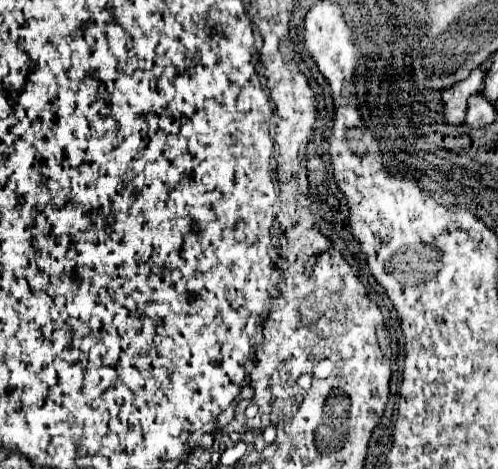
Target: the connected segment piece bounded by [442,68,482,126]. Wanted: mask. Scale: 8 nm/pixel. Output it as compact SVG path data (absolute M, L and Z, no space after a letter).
M476 68L466 80L454 84L454 88L448 88L442 92L442 102L444 102L444 112L442 112L442 122L448 126L458 126L462 124L462 116L466 114L466 100L472 94L478 94L482 90L482 70Z

